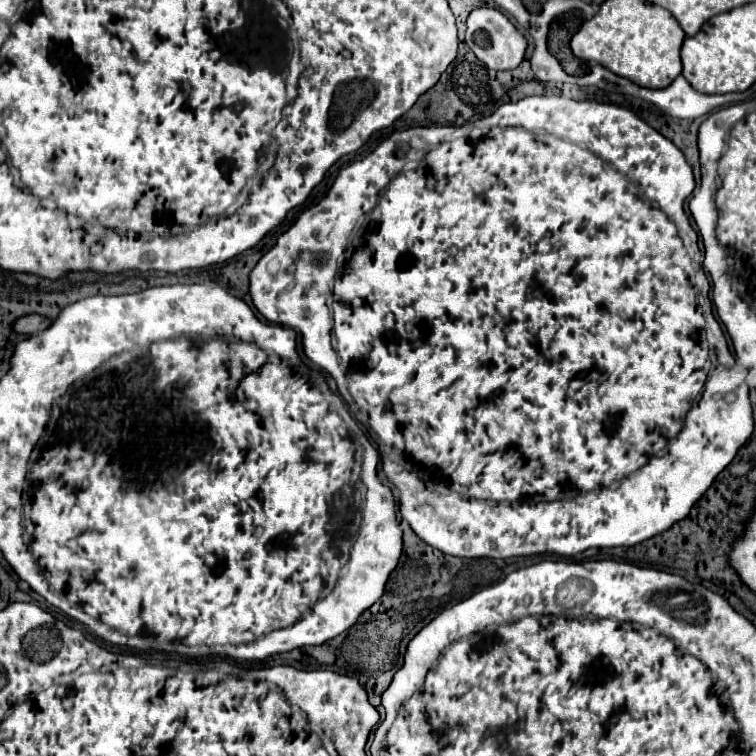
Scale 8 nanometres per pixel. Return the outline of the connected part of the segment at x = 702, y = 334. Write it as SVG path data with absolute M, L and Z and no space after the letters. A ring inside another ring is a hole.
M560 95L526 97L526 99L519 100L516 103L502 104L491 115L462 126L441 127L441 125L434 124L433 126L416 126L404 130L395 130L388 139L384 139L363 159L357 159L344 167L338 173L338 177L336 177L332 189L328 191L328 195L322 201L318 201L316 205L304 209L296 217L294 225L288 231L284 231L278 237L278 243L258 261L258 265L250 273L252 305L256 307L256 311L268 323L276 323L276 325L296 329L302 335L304 355L312 363L316 363L318 367L322 367L324 371L328 371L334 377L338 392L347 403L351 414L371 435L380 437L380 441L388 447L388 451L392 455L388 455L388 459L382 459L382 469L386 473L386 479L398 489L396 493L398 493L398 503L400 503L400 515L402 515L404 521L408 521L412 531L424 543L428 543L430 547L434 547L442 553L454 555L454 557L490 557L490 559L508 559L508 557L522 557L522 555L528 557L528 555L540 555L540 553L554 553L554 555L562 555L562 557L574 557L576 553L582 553L590 547L600 547L600 549L604 549L604 547L632 547L636 543L642 543L642 541L670 529L674 523L686 519L690 509L702 499L702 495L708 491L708 487L718 477L718 473L726 469L726 465L736 457L738 449L752 435L752 407L750 407L750 399L748 399L748 385L744 381L746 373L744 373L744 367L740 367L736 363L736 359L732 357L720 324L713 314L712 303L708 295L711 286L706 275L702 275L705 273L702 269L703 255L698 247L698 234L692 229L692 225L690 225L690 221L684 213L684 201L692 193L692 189L694 189L692 169L686 163L682 151L672 141L662 137L656 129L648 127L632 111L628 111L624 107L618 107L618 105L598 103L598 101L574 101L574 99L566 99L566 97L560 97ZM610 163L618 163L618 169L614 169ZM650 199L656 201L658 207ZM612 263L616 263L616 275L608 275L608 267L612 267ZM512 351L536 351L536 355L532 355L532 359L528 359L528 363L524 363L524 367L512 367Z

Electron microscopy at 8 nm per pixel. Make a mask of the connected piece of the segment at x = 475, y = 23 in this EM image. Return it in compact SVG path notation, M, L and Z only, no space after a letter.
M490 7L474 9L468 15L466 45L474 51L474 55L488 69L494 69L494 71L516 69L520 65L520 61L524 59L524 51L526 51L526 39L524 39L524 35L506 19L506 15L502 15L498 9L490 9Z

